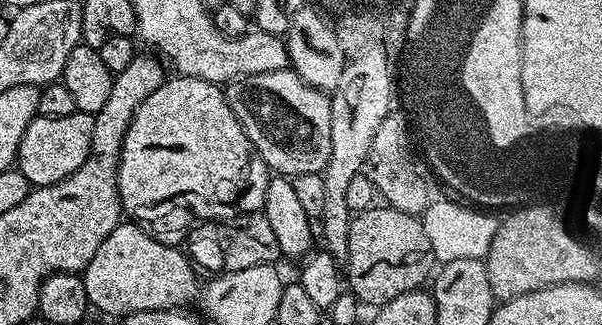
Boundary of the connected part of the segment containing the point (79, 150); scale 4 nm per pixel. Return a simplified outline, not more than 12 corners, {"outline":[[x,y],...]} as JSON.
{"outline":[[94,115],[32,119],[17,170],[60,183],[91,155]]}

